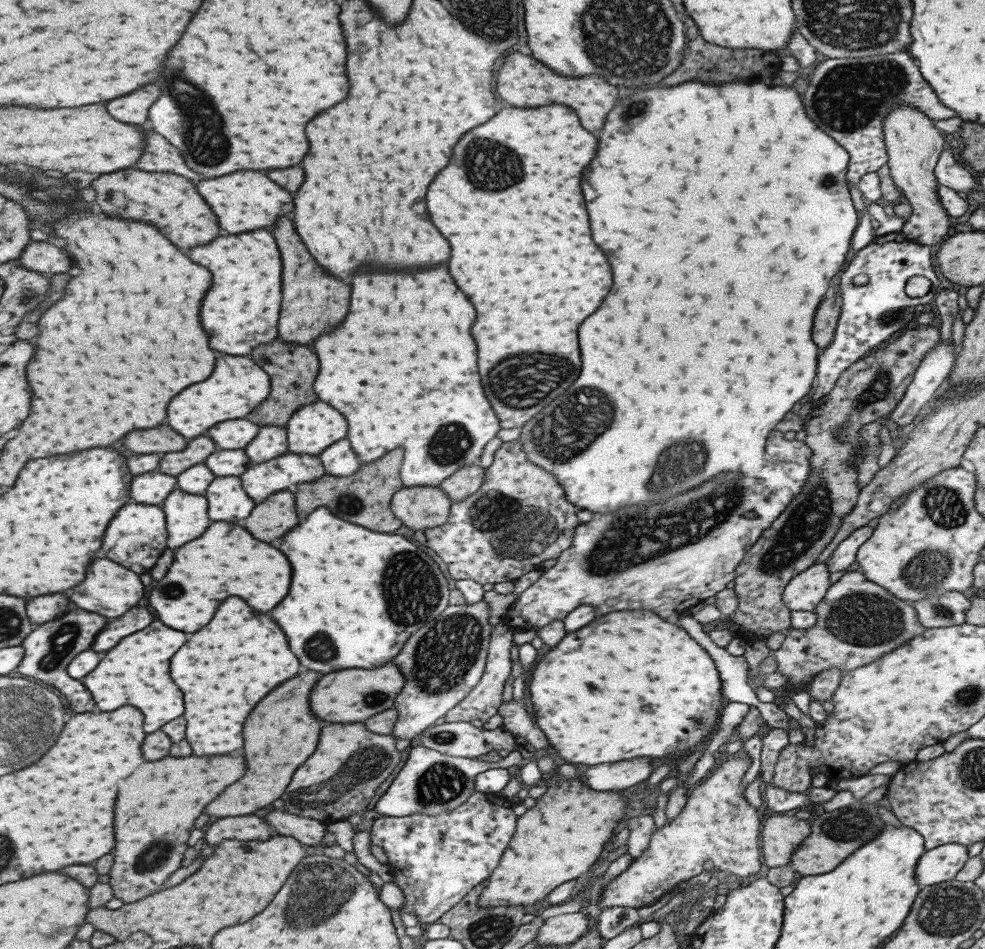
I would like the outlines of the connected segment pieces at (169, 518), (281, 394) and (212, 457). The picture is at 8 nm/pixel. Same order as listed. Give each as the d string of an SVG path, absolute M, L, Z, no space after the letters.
M175 488L159 507L166 522L167 548L179 548L181 544L197 538L211 524L203 494L187 494Z
M279 338L273 339L270 343L259 344L248 356L261 370L267 373L270 380L270 389L267 398L252 408L246 416L257 426L278 426L283 427L292 412L301 405L316 401L317 395L314 393L312 384L317 374L319 363L315 354L305 348L305 346L295 346L295 344L284 343Z
M219 448L209 454L204 463L215 477L239 476L251 464L243 449Z

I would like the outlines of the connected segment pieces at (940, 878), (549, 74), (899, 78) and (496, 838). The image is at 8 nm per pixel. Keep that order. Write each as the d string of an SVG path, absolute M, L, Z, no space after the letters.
M940 844L924 850L915 867L915 880L922 887L953 879L967 859L967 847L962 844Z
M511 52L502 60L501 68L495 78L495 92L507 104L517 108L533 108L543 105L561 103L577 112L577 118L585 130L599 130L603 124L605 114L611 110L613 102L617 100L617 88L607 84L599 76L566 77L555 74L553 69L535 60L531 55Z
M898 51L884 55L854 59L829 58L818 63L803 92L803 108L813 124L837 141L849 155L846 180L856 187L865 173L885 168L887 153L880 127L883 117L895 105L907 105L924 112L929 120L945 120L956 116L933 94L923 80L918 66L907 53Z
M475 791L453 810L436 815L415 813L404 817L381 815L376 818L368 831L369 840L375 846L380 846L387 855L386 865L389 868L388 873L392 876L390 882L396 884L404 896L401 912L415 914L419 924L433 924L471 888L482 880L487 880L514 833L517 816L511 811L512 808L513 804L508 801Z

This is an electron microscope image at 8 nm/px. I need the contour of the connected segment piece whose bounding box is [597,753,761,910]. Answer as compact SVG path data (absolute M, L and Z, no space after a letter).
M744 753L730 755L687 793L684 807L671 822L655 829L648 845L632 863L599 893L599 910L609 907L641 908L655 902L682 880L702 871L705 860L711 860L716 870L749 877L760 866L760 826L757 811L744 797L741 778L752 767L751 758Z

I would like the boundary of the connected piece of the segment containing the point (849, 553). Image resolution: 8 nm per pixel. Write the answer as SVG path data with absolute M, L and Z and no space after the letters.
M865 525L859 527L849 533L839 544L833 549L833 552L826 558L823 564L829 572L837 572L838 570L849 570L855 565L855 557L857 549L871 536L872 528Z

